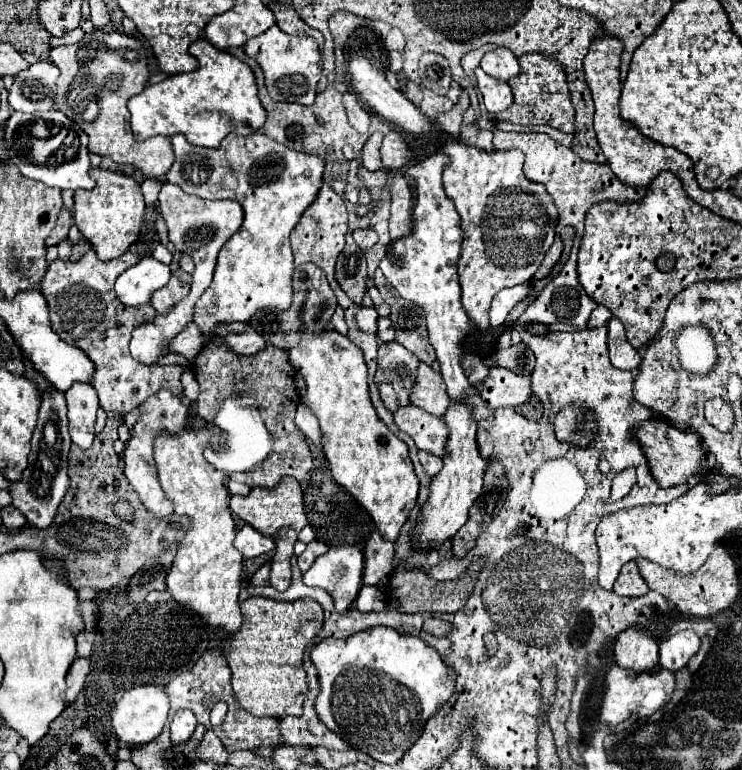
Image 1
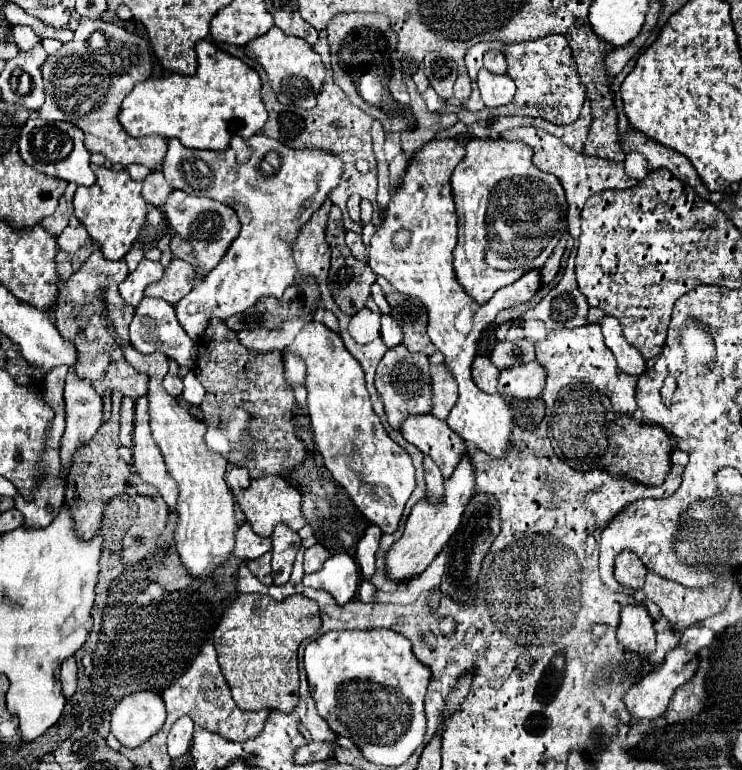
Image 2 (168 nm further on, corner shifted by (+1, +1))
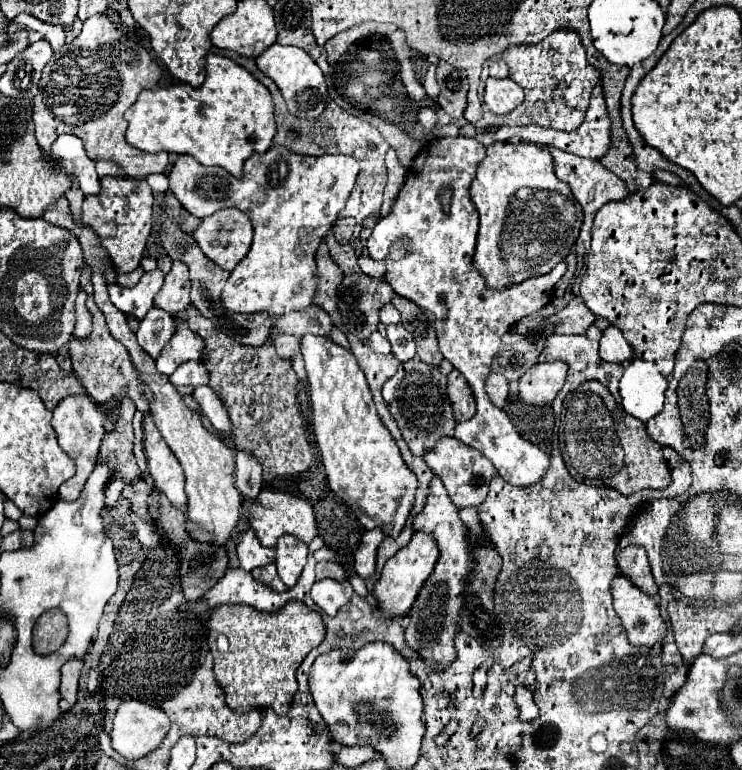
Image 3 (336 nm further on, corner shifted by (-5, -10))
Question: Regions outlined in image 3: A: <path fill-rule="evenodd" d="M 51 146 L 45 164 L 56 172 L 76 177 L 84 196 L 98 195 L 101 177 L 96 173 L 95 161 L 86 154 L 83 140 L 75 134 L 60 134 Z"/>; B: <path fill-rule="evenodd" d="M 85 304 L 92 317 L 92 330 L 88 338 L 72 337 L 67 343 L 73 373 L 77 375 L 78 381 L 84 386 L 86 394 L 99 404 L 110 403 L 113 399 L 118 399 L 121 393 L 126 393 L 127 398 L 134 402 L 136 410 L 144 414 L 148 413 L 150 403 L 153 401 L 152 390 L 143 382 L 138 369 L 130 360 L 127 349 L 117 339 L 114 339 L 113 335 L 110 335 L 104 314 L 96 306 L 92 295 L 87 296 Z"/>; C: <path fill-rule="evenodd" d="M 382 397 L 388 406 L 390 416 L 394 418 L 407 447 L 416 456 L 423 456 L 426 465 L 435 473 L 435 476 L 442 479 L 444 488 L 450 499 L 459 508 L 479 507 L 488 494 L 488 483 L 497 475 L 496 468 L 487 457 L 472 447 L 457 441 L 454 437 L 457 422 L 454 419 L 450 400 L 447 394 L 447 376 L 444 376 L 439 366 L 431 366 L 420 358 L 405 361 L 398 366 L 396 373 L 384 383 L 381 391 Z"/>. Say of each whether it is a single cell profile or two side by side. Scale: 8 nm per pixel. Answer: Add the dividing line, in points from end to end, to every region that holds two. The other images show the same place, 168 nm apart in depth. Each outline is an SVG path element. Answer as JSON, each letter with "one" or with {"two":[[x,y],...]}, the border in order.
{"A":"one","B":"one","C":{"two":[[453,436],[443,436],[423,456]]}}

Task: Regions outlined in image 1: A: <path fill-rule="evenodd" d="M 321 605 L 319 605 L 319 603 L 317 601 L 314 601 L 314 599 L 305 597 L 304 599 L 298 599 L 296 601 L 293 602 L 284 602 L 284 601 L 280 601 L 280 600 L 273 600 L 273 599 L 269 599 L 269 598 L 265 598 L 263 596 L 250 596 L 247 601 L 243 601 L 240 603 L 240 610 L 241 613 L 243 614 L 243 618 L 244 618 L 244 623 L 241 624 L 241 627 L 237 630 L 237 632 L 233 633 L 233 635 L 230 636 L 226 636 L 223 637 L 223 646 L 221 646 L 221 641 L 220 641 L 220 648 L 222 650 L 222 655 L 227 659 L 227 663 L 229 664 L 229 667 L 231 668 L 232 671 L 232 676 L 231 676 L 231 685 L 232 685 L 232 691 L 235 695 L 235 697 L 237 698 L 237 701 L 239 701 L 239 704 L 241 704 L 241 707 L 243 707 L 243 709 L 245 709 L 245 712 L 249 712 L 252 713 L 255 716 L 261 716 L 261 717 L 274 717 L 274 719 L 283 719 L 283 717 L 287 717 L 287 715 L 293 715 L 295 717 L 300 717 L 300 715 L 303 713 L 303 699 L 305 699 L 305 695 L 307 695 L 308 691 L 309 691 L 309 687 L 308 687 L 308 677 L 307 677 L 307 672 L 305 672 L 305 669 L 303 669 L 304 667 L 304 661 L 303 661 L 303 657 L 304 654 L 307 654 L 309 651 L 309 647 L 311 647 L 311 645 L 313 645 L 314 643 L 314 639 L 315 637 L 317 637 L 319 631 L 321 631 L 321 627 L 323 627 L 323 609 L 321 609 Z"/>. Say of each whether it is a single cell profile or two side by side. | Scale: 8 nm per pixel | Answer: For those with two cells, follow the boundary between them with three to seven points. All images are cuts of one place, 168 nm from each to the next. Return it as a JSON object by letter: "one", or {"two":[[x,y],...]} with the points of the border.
{"A":"one"}

